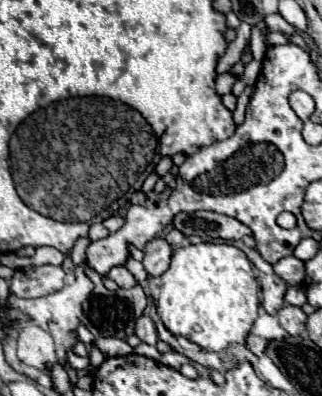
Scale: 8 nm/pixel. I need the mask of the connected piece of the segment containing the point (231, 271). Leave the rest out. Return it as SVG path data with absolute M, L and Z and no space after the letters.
M198 243L176 249L170 269L162 275L158 295L158 317L172 335L182 335L208 351L224 351L232 343L244 343L258 317L258 281L248 257L234 245Z

